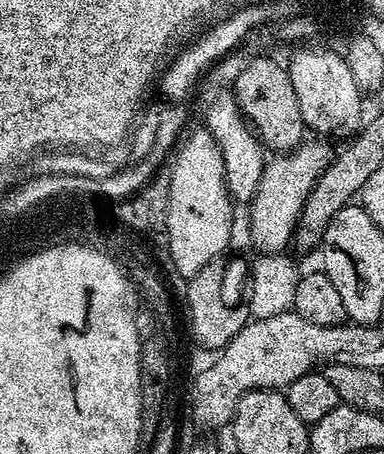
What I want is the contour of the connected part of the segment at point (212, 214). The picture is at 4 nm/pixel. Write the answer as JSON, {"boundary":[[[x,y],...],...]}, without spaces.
{"boundary":[[[208,129],[193,131],[180,140],[175,154],[171,159],[171,185],[170,200],[167,204],[166,221],[163,228],[164,234],[169,234],[169,259],[173,267],[182,275],[185,281],[193,279],[203,265],[212,259],[220,259],[226,253],[225,246],[230,246],[230,229],[235,212],[235,204],[229,196],[227,181],[225,180],[225,166],[223,153],[213,134]]]}

